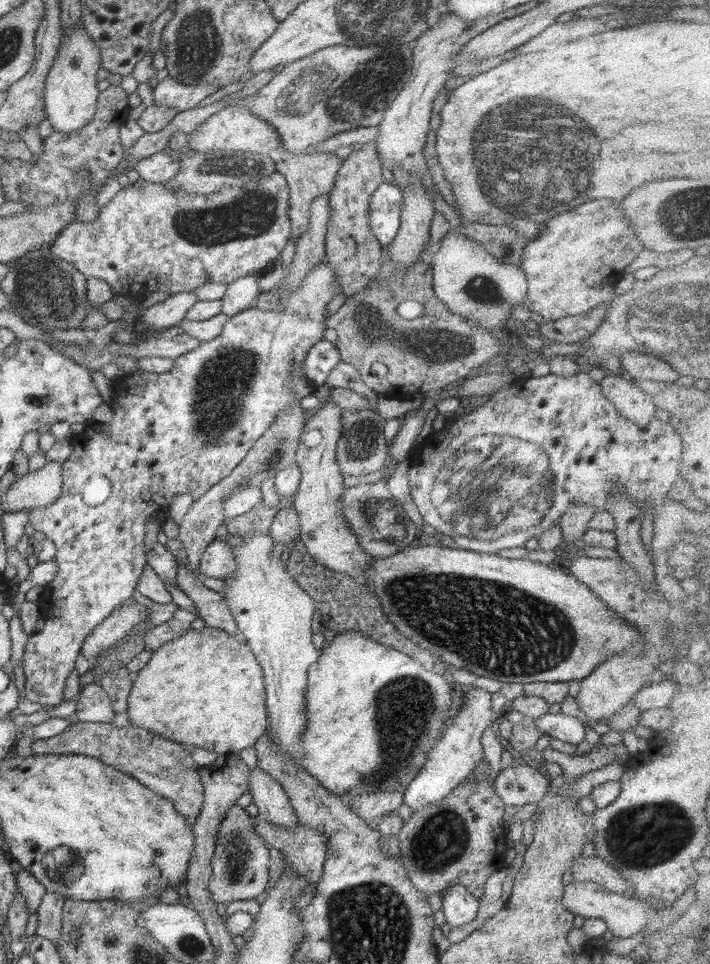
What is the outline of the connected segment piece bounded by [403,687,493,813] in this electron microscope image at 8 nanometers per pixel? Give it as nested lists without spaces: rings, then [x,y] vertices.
[[[473,687],[467,693],[464,692],[463,699],[464,704],[453,718],[452,724],[448,725],[448,729],[441,740],[432,747],[427,756],[427,761],[419,770],[416,778],[406,787],[403,803],[413,813],[428,804],[435,805],[442,801],[442,798],[450,795],[485,760],[480,738],[482,738],[482,732],[489,725],[492,725],[492,693],[483,688]]]

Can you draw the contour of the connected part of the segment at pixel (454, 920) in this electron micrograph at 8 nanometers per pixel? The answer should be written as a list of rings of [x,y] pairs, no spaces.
[[[461,884],[449,886],[441,894],[441,910],[446,918],[446,924],[455,930],[473,921],[479,911],[478,898],[470,894]]]

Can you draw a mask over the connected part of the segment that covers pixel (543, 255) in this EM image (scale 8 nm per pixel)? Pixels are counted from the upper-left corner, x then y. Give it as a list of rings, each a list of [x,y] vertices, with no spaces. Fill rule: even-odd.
[[[596,199],[582,202],[577,207],[551,215],[549,219],[540,221],[541,229],[536,238],[529,239],[521,252],[520,267],[527,276],[528,295],[524,306],[536,312],[545,320],[560,320],[566,316],[583,314],[600,303],[612,299],[613,287],[624,274],[626,264],[630,264],[644,245],[632,230],[628,230],[628,222],[621,209],[621,201]]]

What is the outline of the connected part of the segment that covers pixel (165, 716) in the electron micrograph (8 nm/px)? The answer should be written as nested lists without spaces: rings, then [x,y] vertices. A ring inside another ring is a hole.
[[[208,626],[200,632],[190,629],[153,651],[151,659],[133,675],[127,702],[124,714],[130,725],[178,742],[189,751],[203,748],[220,755],[238,753],[252,747],[269,728],[263,673],[255,654],[241,635],[232,636]]]

